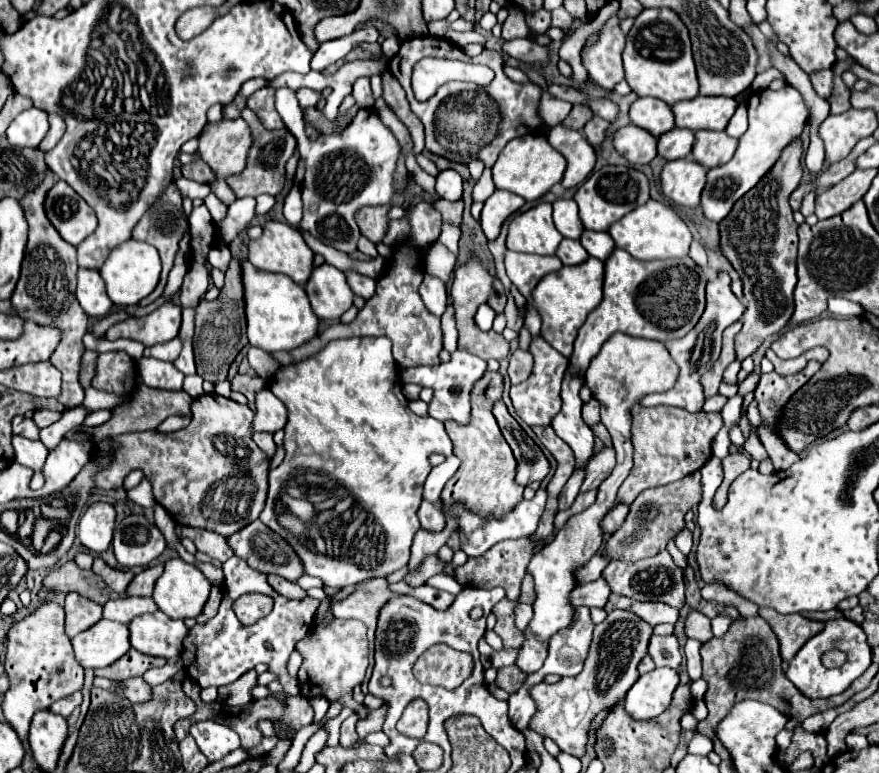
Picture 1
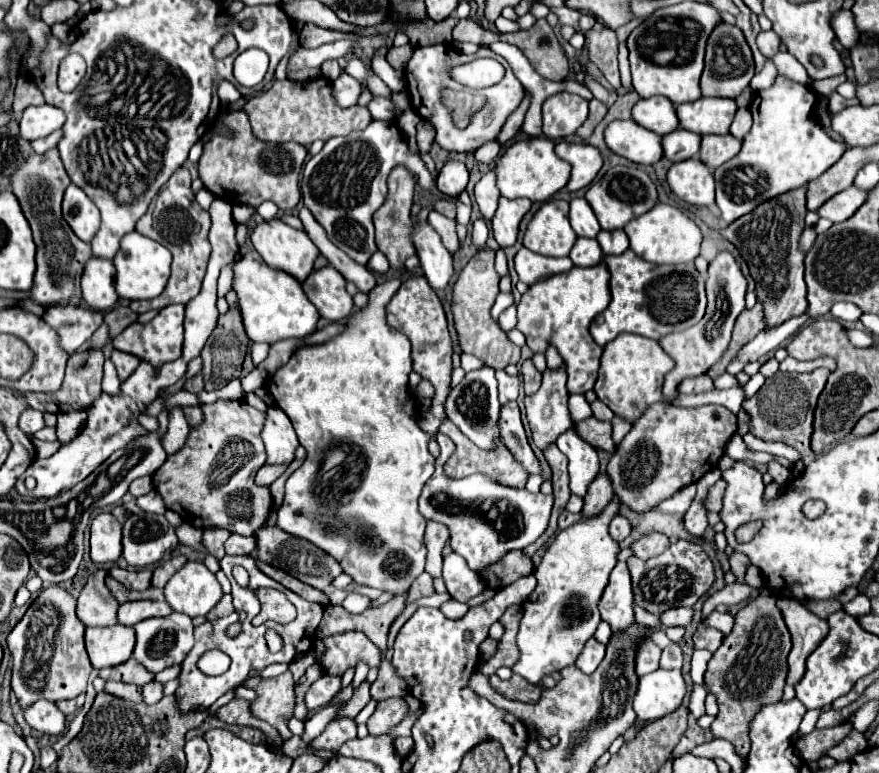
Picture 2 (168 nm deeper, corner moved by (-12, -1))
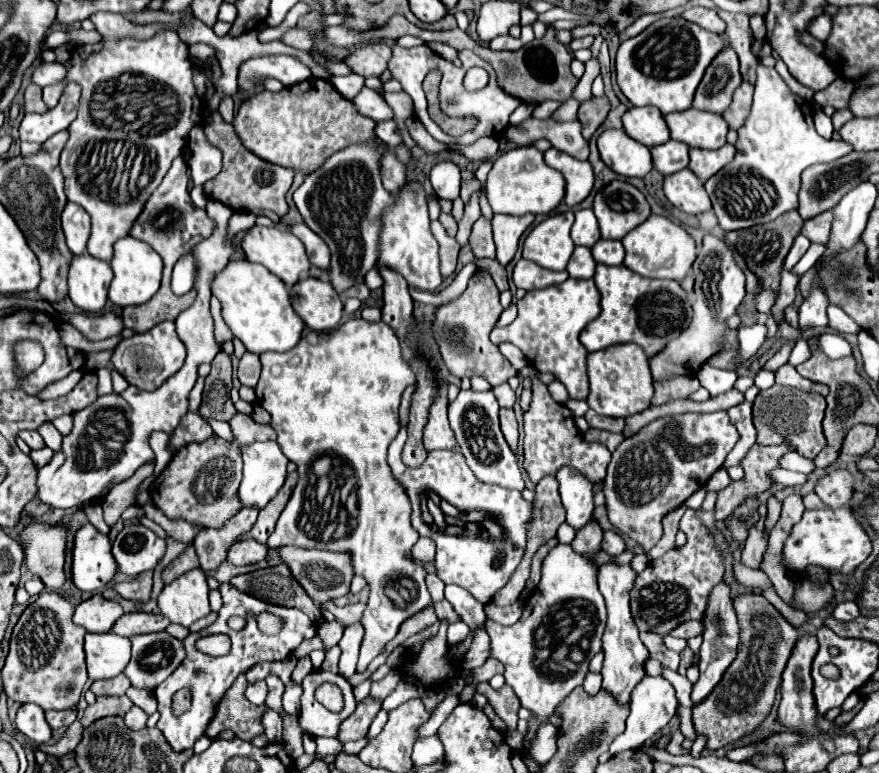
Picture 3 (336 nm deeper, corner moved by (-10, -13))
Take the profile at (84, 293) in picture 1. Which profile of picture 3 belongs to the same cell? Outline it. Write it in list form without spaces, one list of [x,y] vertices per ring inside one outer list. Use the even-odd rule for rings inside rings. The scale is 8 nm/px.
[[[90,254],[74,256],[68,272],[68,296],[84,312],[102,312],[106,306],[108,284],[112,282],[112,268],[108,262]]]

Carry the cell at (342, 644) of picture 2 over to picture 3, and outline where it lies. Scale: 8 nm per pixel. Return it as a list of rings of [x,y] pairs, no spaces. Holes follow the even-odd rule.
[[[332,648],[330,652],[326,652],[326,658],[322,662],[322,670],[330,670],[330,672],[338,672],[338,658],[340,658],[340,648]]]

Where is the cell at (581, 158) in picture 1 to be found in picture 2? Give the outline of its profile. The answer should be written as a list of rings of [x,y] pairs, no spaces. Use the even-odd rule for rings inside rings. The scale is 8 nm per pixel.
[[[560,140],[556,144],[556,154],[570,162],[572,166],[572,176],[570,176],[570,182],[566,184],[566,188],[570,192],[576,192],[584,186],[588,186],[598,170],[602,168],[602,156],[598,152],[598,148],[586,144],[586,142],[566,142],[566,140]]]

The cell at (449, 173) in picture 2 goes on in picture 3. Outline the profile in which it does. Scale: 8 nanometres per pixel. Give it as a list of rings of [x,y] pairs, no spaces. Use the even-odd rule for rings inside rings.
[[[438,162],[430,170],[430,182],[438,198],[454,200],[460,194],[460,168],[454,162]]]

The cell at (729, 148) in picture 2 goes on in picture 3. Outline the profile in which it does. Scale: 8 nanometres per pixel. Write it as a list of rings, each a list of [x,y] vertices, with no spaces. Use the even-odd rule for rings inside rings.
[[[724,144],[718,150],[696,150],[690,148],[690,164],[688,168],[698,176],[700,182],[706,182],[710,176],[714,176],[724,164],[728,164],[734,158],[734,146]]]

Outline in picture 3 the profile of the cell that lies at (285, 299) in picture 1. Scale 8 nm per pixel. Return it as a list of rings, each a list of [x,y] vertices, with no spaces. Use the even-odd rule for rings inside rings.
[[[232,260],[224,272],[212,278],[212,294],[222,304],[222,318],[236,338],[242,340],[246,350],[262,354],[266,350],[286,352],[294,348],[302,336],[304,322],[292,310],[290,294],[284,282],[268,272],[262,264],[248,260]]]

